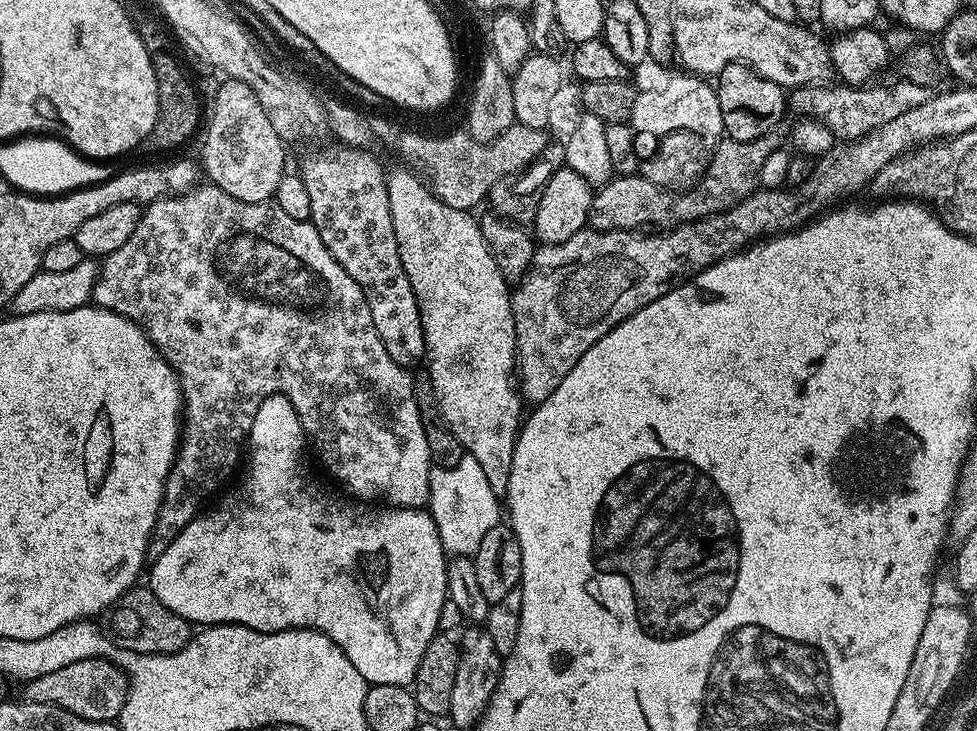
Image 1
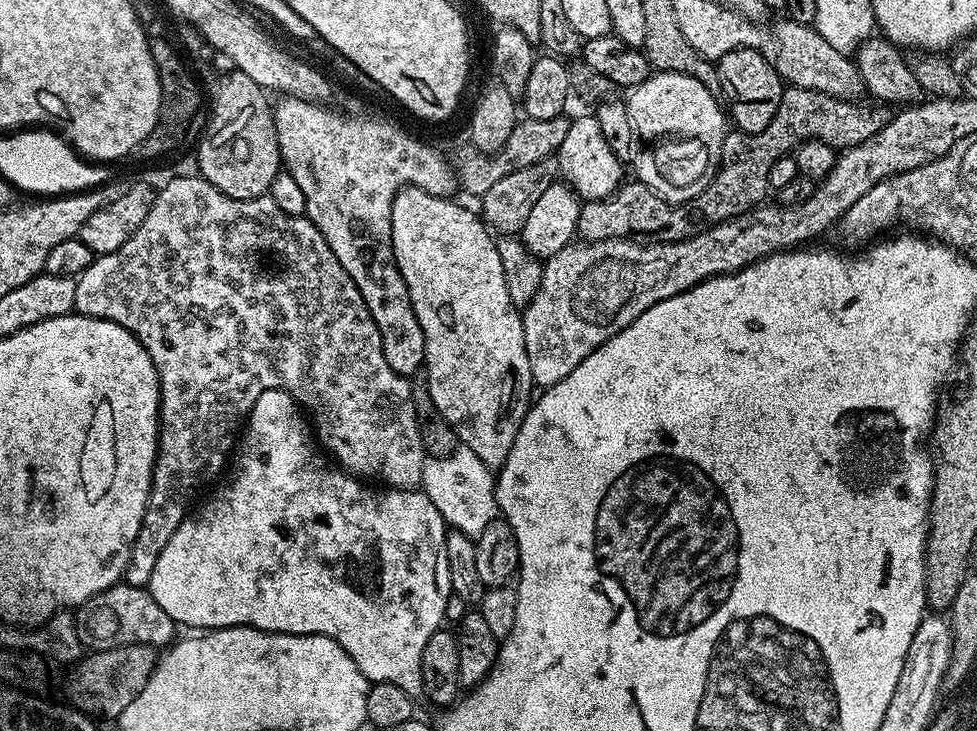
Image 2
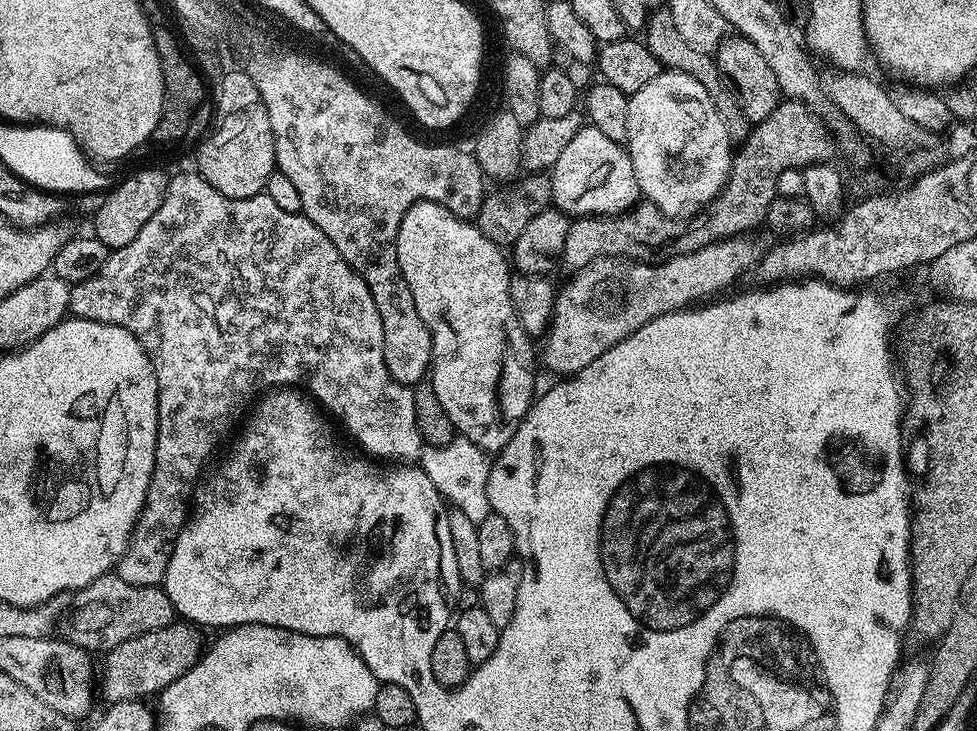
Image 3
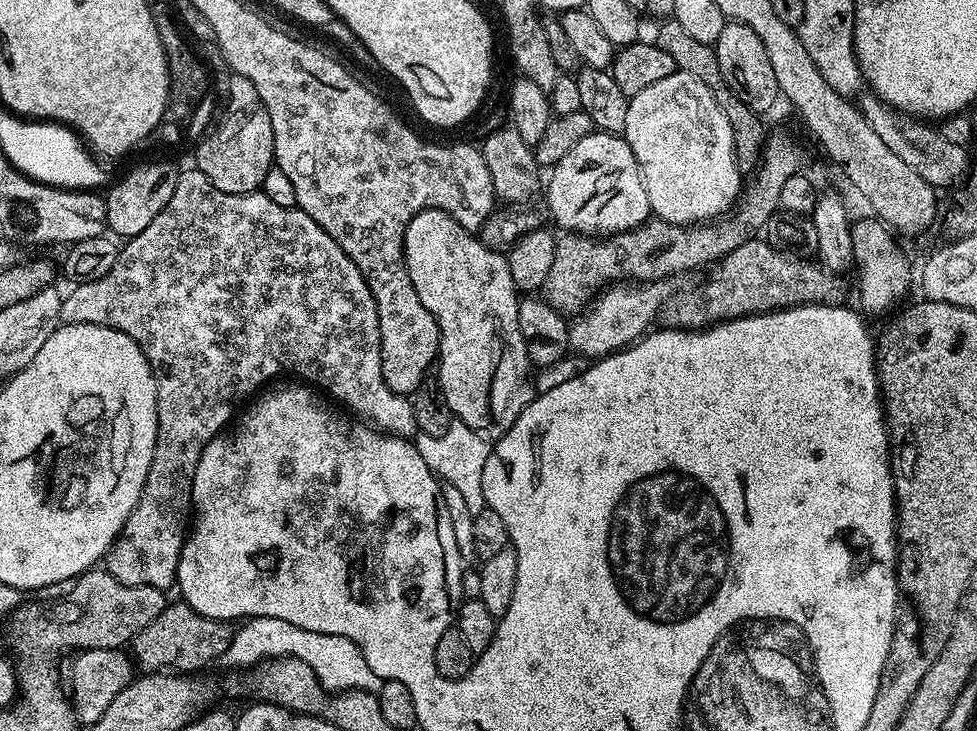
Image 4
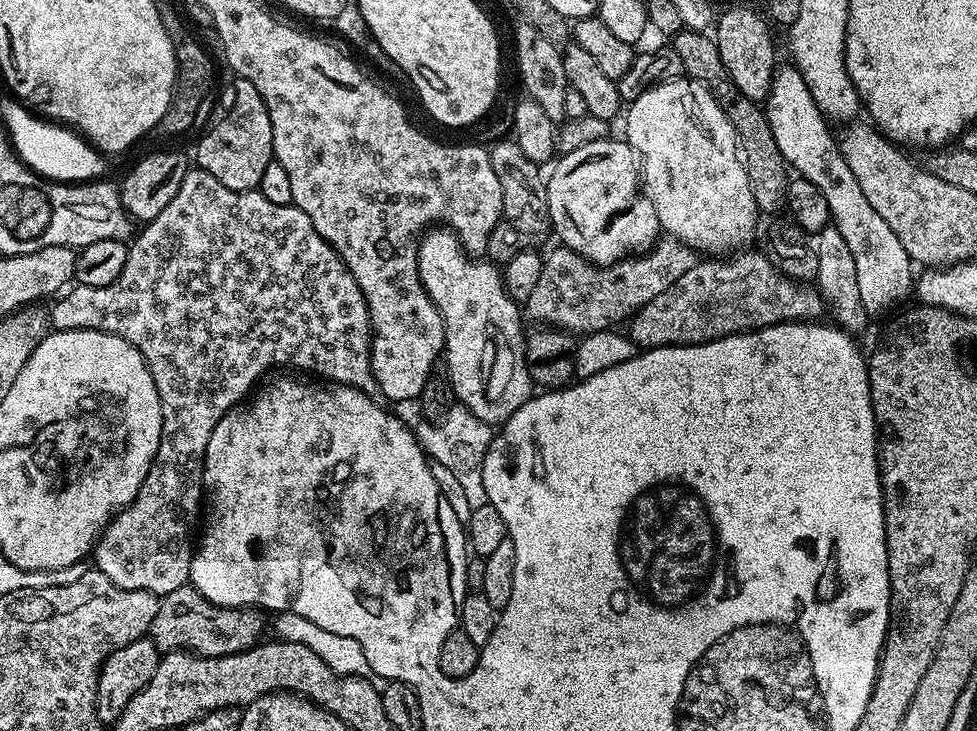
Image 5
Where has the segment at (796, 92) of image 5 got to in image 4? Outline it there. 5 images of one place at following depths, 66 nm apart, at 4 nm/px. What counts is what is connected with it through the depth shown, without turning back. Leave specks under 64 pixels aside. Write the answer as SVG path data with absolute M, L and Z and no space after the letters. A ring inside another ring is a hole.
M879 219L855 221L852 224L852 259L854 268L860 271L860 304L859 307L865 313L884 312L887 308L895 309L900 299L908 292L908 287L913 287L914 272L908 269L908 260L900 253L898 245L892 241L893 233Z

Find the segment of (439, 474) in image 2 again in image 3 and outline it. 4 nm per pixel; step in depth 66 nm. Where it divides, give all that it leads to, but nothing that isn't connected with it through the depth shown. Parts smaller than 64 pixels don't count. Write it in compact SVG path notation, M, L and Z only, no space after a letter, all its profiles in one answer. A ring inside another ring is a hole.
M457 438L446 446L421 447L418 467L425 472L426 477L430 478L444 500L451 507L462 510L462 514L466 514L466 518L470 518L470 522L478 525L482 522L482 518L488 516L490 511L488 506L490 456L478 446L474 446L474 442Z

